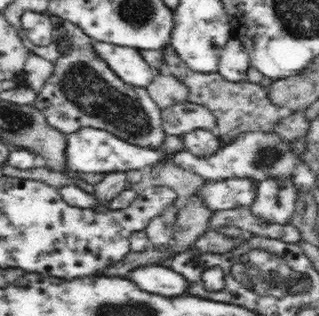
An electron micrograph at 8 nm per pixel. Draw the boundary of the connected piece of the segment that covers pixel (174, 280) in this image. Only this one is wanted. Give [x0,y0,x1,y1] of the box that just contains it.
[128,265,192,299]

